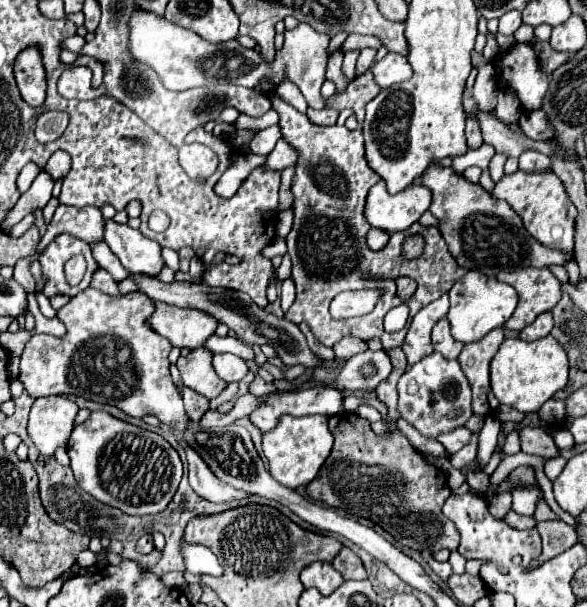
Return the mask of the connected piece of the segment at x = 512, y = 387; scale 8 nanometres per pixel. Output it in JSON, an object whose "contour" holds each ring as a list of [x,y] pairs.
{"contour":[[[553,336],[535,342],[507,338],[491,360],[491,388],[501,404],[517,408],[519,412],[537,412],[557,390],[565,388],[567,370],[567,354]]]}

